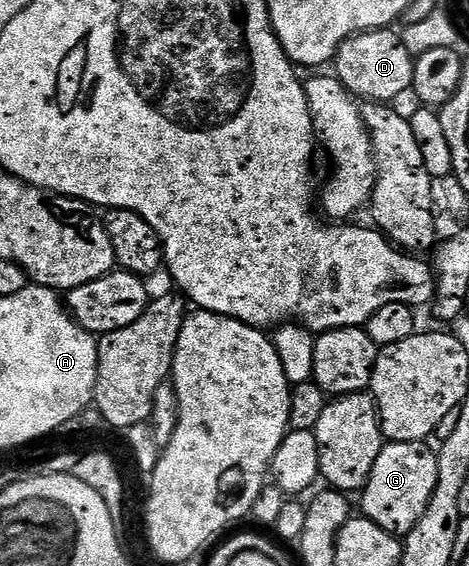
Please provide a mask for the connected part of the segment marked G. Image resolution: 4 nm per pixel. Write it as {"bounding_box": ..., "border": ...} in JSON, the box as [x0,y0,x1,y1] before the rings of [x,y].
{"bounding_box":[364,440,438,533],"border":[[[420,440],[383,443],[380,458],[376,458],[370,478],[364,485],[365,491],[370,491],[370,505],[365,515],[381,524],[387,532],[405,533],[408,528],[406,520],[416,522],[428,506],[438,481],[438,452],[430,446]]]}

